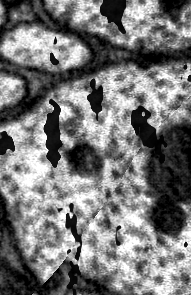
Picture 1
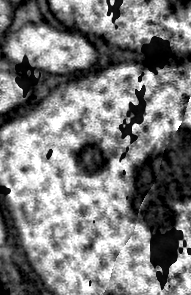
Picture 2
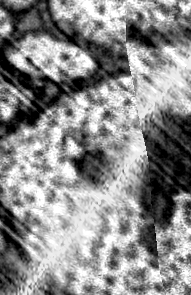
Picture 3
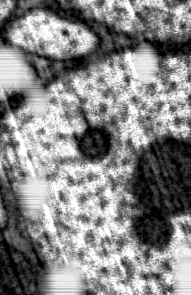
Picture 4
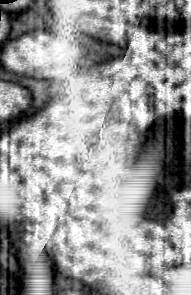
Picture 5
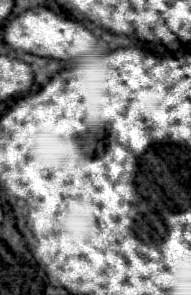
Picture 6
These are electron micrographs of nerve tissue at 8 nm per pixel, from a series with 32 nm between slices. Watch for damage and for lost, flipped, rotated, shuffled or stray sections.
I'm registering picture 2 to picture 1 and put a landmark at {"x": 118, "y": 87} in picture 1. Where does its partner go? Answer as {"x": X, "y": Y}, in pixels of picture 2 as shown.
{"x": 125, "y": 87}

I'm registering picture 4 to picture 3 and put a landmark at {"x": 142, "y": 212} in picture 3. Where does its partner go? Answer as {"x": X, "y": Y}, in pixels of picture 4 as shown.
{"x": 135, "y": 202}

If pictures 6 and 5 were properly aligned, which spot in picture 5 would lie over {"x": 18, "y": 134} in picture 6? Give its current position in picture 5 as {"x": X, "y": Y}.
{"x": 14, "y": 157}

